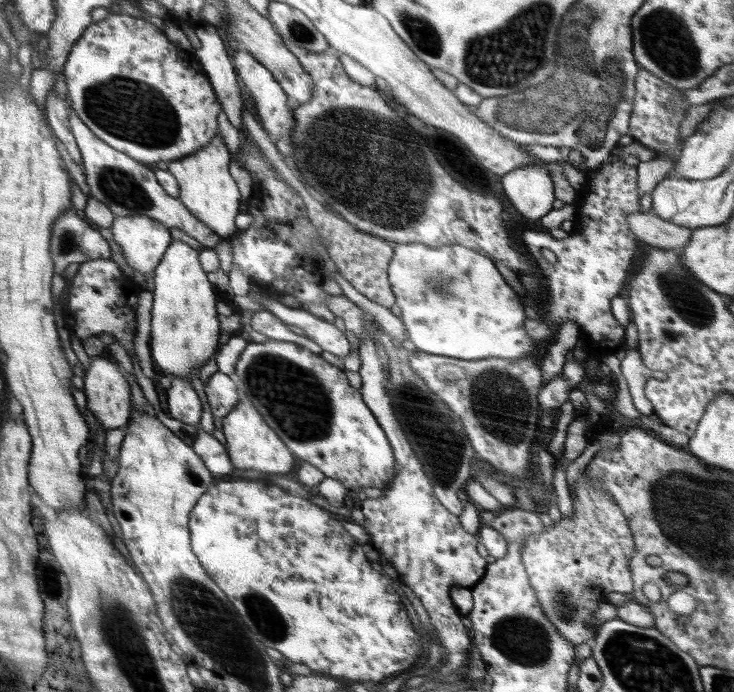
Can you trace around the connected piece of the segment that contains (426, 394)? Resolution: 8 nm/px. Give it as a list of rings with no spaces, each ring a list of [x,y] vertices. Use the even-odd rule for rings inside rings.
[[[380,333],[375,338],[389,358],[388,394],[392,399],[393,415],[402,426],[404,436],[406,436],[414,454],[418,457],[428,480],[431,480],[436,498],[440,501],[440,504],[444,505],[444,508],[458,517],[464,507],[462,501],[458,499],[458,492],[460,492],[460,489],[465,489],[462,482],[456,478],[460,474],[460,466],[462,466],[462,444],[466,444],[466,450],[472,452],[472,446],[466,438],[462,422],[428,388],[424,379],[415,370],[412,370],[409,363],[410,352],[402,347],[394,347],[391,337],[387,333]]]

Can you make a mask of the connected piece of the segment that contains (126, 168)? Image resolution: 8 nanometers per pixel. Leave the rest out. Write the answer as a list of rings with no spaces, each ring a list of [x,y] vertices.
[[[70,113],[68,121],[70,121],[70,131],[81,153],[83,172],[90,187],[90,197],[106,204],[116,217],[149,216],[169,229],[176,227],[183,230],[208,249],[213,249],[224,240],[224,237],[218,236],[209,226],[192,216],[180,199],[169,196],[160,187],[155,172],[148,170],[144,164],[140,164],[140,161],[124,155],[124,152],[111,148],[106,142],[100,140],[88,129],[88,125],[83,124],[78,115]]]

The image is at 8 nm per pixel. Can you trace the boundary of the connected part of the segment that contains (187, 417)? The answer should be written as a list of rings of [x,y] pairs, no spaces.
[[[172,375],[167,401],[172,418],[176,418],[182,423],[199,426],[200,416],[202,416],[202,402],[190,384],[190,380]]]

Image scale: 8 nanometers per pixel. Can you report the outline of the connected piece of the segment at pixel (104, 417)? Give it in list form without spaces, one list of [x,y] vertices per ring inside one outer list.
[[[103,355],[96,356],[90,364],[86,365],[83,380],[87,408],[106,431],[120,428],[120,426],[129,422],[130,411],[133,407],[130,399],[130,385],[126,377],[120,373],[116,364]]]

